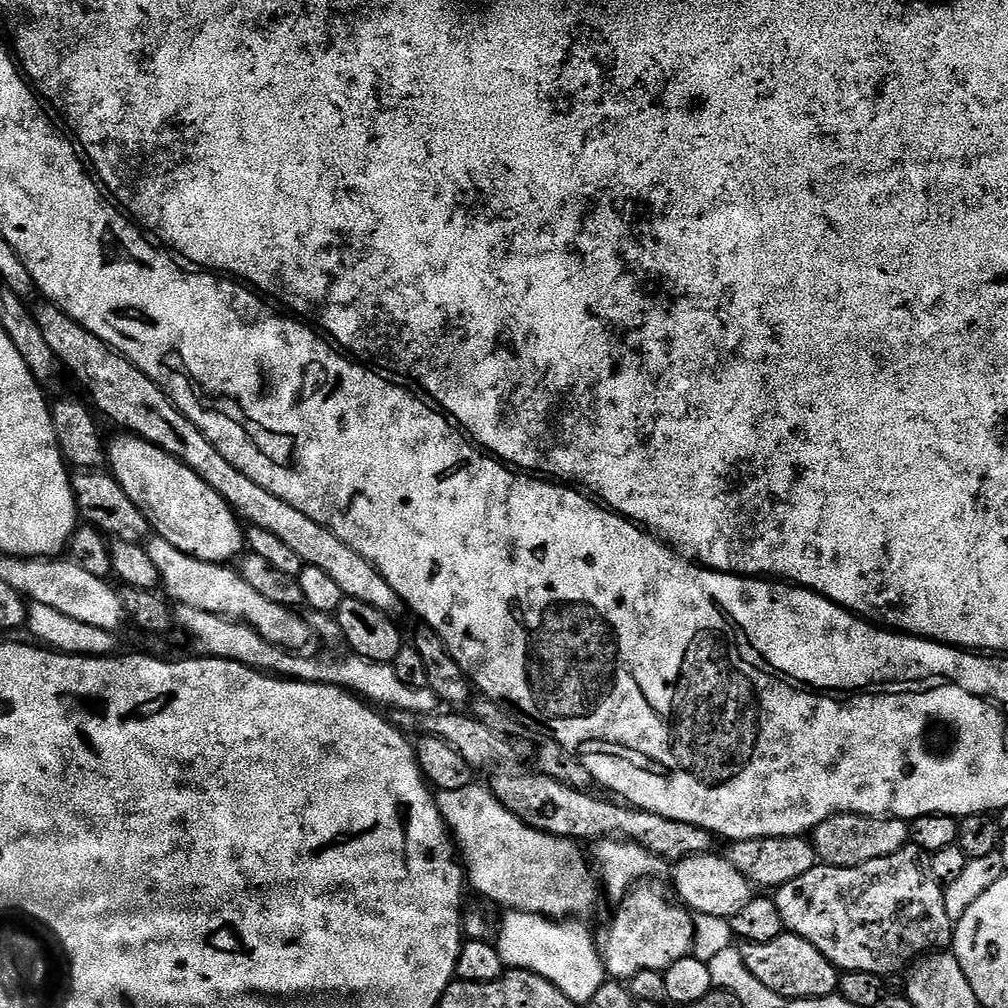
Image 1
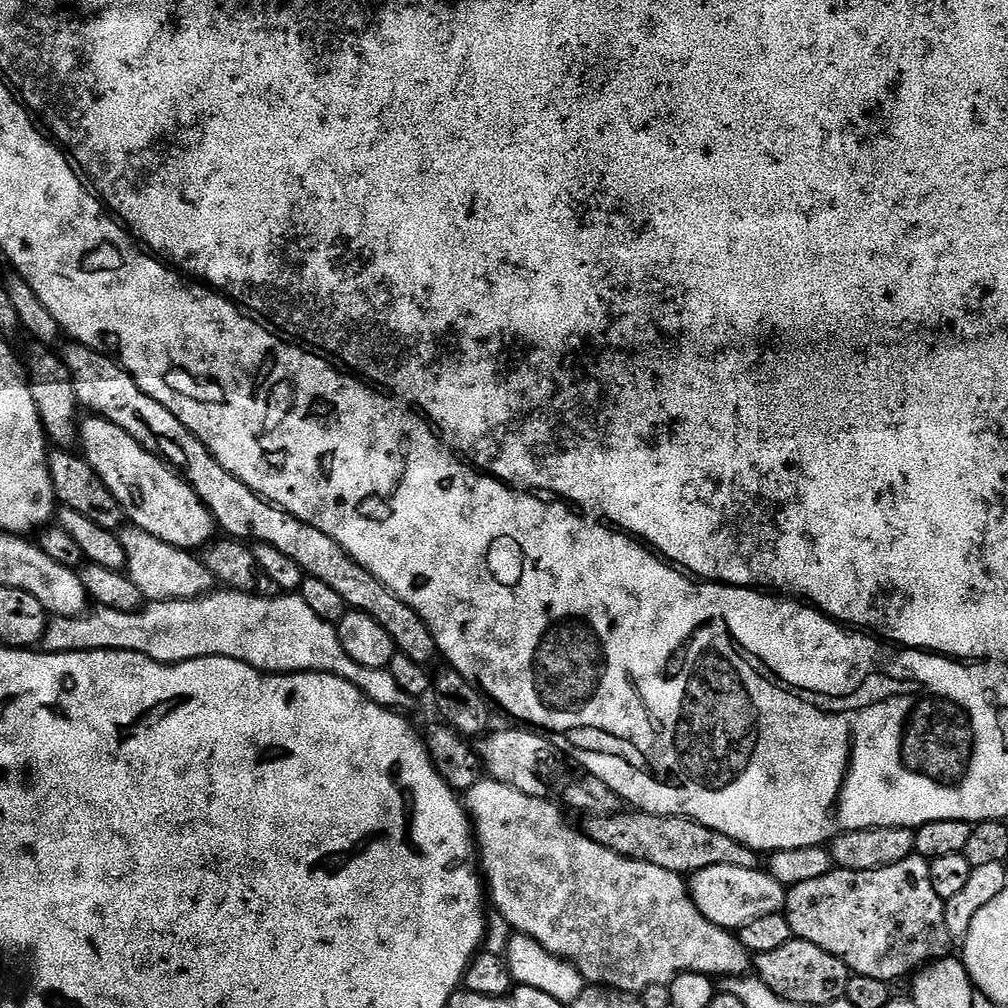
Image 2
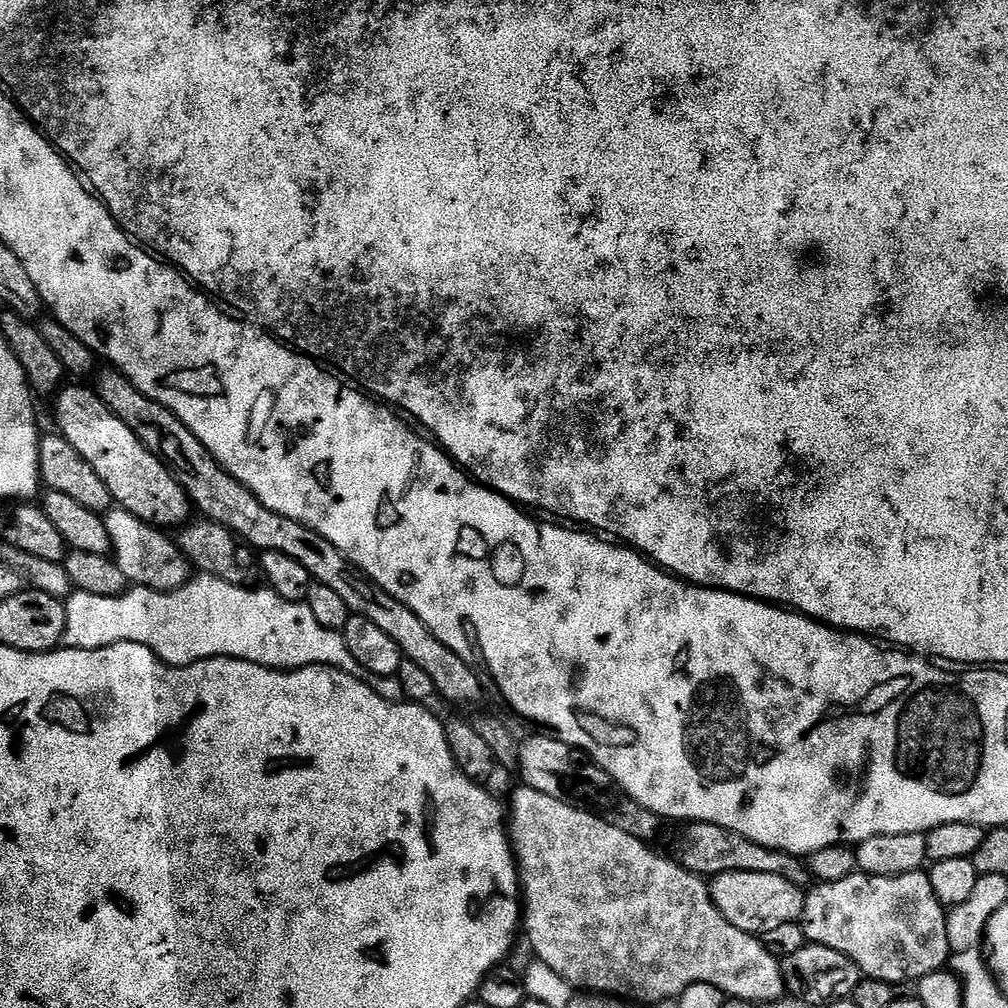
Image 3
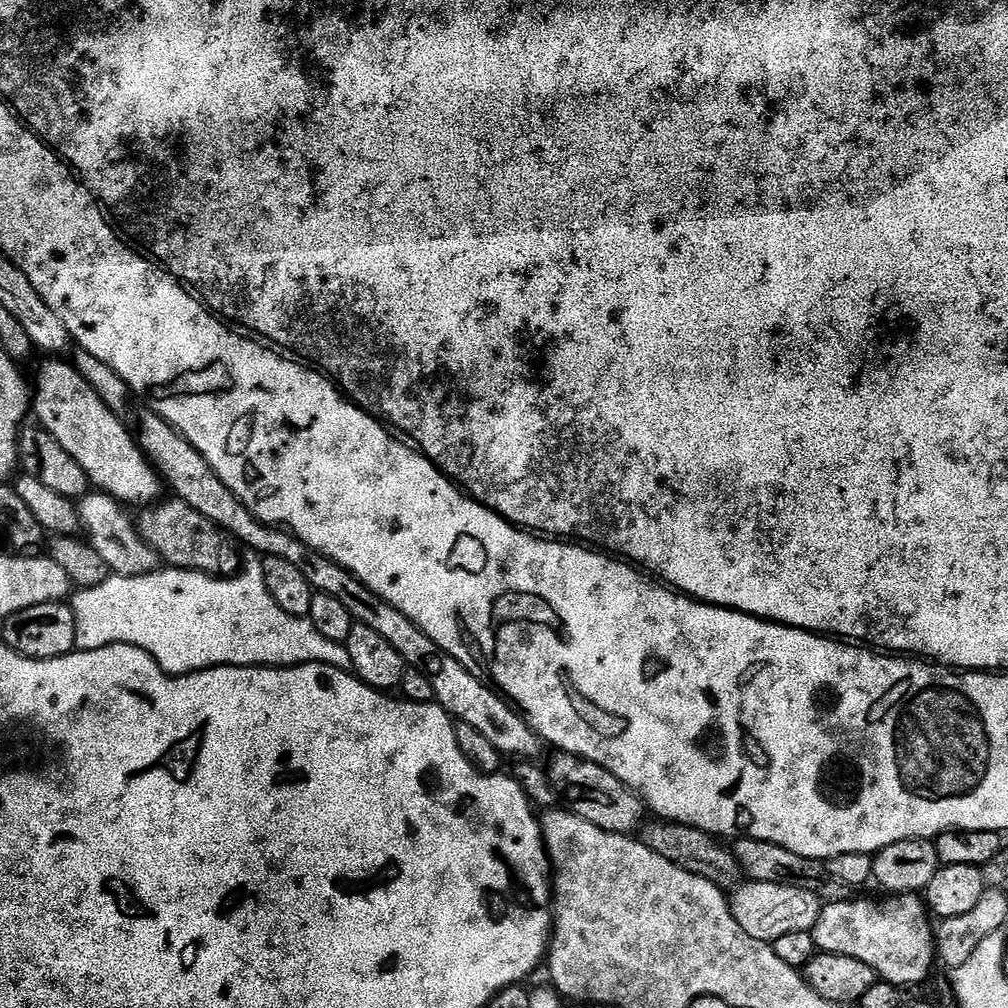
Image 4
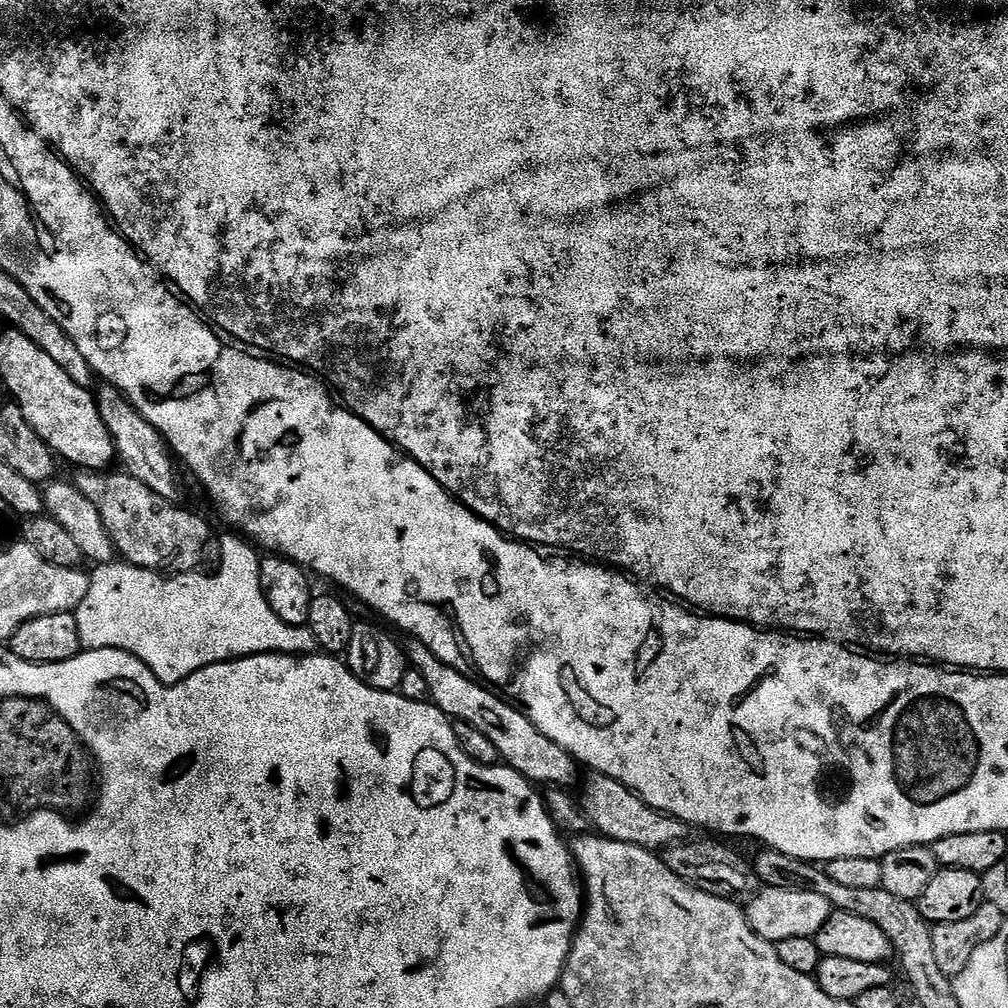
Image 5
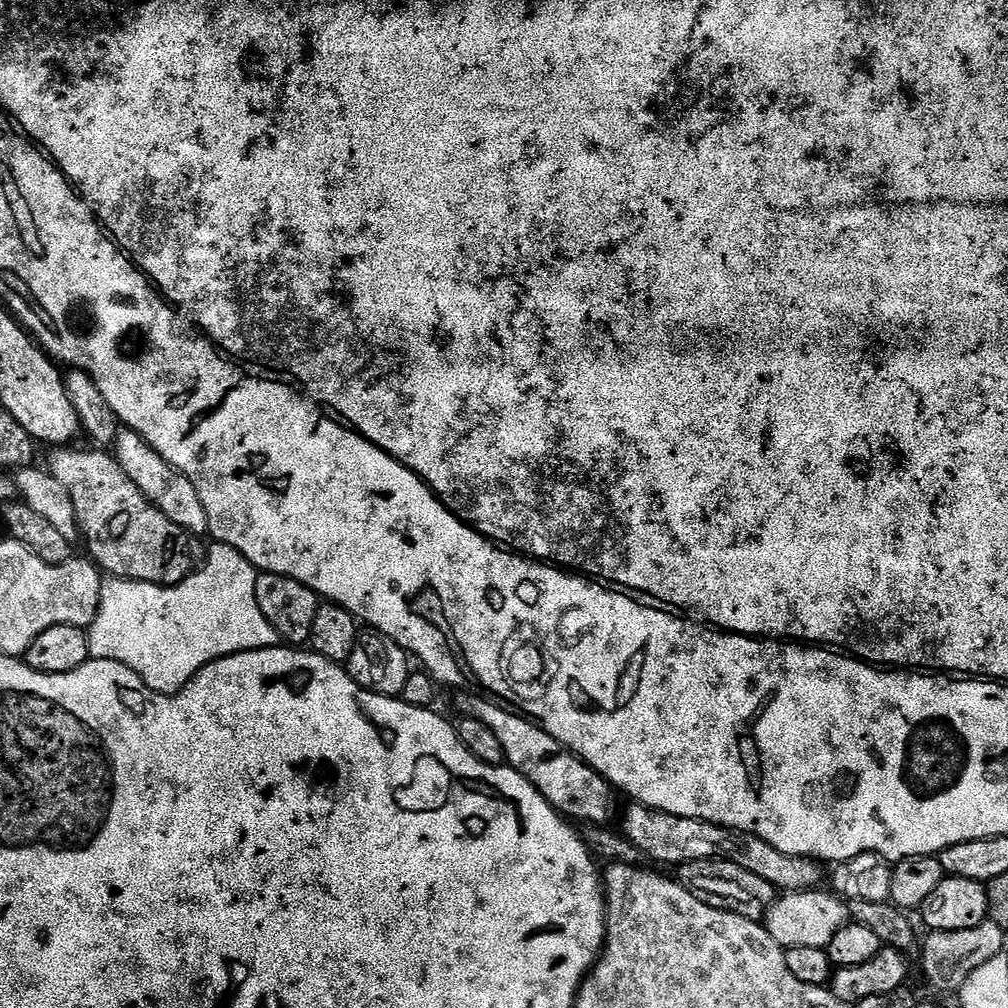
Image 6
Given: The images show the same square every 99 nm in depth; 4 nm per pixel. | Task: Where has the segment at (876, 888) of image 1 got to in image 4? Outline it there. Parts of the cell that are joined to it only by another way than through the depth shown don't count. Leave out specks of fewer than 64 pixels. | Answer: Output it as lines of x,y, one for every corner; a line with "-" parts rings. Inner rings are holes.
896,894
885,904
876,900
833,900
825,903
818,914
818,922
811,930
812,937
820,952
842,954
846,958
858,958
874,970
883,983
896,986
918,983
923,985
932,972
932,963
937,963
936,934
930,913
921,897
916,894

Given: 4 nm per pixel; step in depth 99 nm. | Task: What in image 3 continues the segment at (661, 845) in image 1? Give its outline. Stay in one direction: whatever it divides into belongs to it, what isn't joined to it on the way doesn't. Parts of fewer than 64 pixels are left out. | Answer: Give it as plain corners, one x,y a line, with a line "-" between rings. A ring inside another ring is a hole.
688,822
681,828
684,829
680,832
680,841
676,844
674,856
687,872
693,872
695,876
711,878
727,872
778,874
778,878
786,878
786,882
794,882
794,886
799,888
807,889
813,883
814,877
809,865
799,856
767,848
758,842
750,842
750,838
734,834
734,830
726,830
710,822

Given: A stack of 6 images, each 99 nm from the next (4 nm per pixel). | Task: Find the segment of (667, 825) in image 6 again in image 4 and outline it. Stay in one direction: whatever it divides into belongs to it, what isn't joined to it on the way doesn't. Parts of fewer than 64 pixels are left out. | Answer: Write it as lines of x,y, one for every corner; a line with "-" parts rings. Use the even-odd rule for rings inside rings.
557,751
555,755
556,757
546,764
548,778
557,797
561,801
568,800
567,807
574,814
578,814
578,818
586,818
586,822
591,822
593,826
602,826
602,830
610,830
623,836
635,833
645,823
644,801
631,792
621,780
614,778
610,770
598,766
598,762
590,762
569,752

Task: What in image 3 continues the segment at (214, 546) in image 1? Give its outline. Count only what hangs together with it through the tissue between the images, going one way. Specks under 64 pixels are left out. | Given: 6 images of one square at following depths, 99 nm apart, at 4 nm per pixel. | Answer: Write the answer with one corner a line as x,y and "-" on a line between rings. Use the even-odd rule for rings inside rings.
61,387
55,397
55,399
57,398
56,424
60,427
57,428
59,435
64,436
70,442
70,446
74,446
74,450
78,450
78,454
82,454
82,458
86,458
86,462
90,462
90,466
94,466
94,474
98,474
98,478
102,478
102,482
106,482
113,501
130,514
134,514
139,520
144,520
147,524
161,530
172,530
168,528
174,527
173,529
175,529
177,526
183,525
189,519
190,501
180,483
168,471
167,464
163,464
138,439
134,430
130,430
130,426
126,426
126,422
122,422
100,401
99,395
93,389
91,392
88,388
68,387

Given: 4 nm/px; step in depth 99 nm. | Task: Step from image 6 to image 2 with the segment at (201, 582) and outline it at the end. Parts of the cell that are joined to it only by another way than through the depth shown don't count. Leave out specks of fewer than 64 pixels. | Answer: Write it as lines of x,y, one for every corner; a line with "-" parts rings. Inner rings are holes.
216,590
207,596
197,596
194,600
161,600
159,602
152,602
141,608
139,612
123,612
122,610
110,610
109,608
97,607
95,610
89,611
82,616
56,616
55,618
49,619
48,629
44,632
42,648
45,652
137,652
143,656
149,656
150,659
157,660
163,664
181,664
187,660
202,658
203,656
225,656
226,658
234,658
235,660
246,662
250,667
257,668
260,672
265,674
325,672
331,676
341,676
344,680
351,682
355,688
362,689
371,700
383,708
408,710
404,708
408,708
411,704
414,704
414,697
410,694
406,694
406,690
402,690
402,686
398,686
398,682
394,682
394,674
390,674
387,668
358,666
358,662
354,662
354,658
350,658
350,654
346,654
346,650
340,641
340,633
337,625
327,624
322,618
318,618
318,614
314,614
314,610
310,610
310,606
306,606
306,602
298,594
277,594
273,597
247,596
245,592

